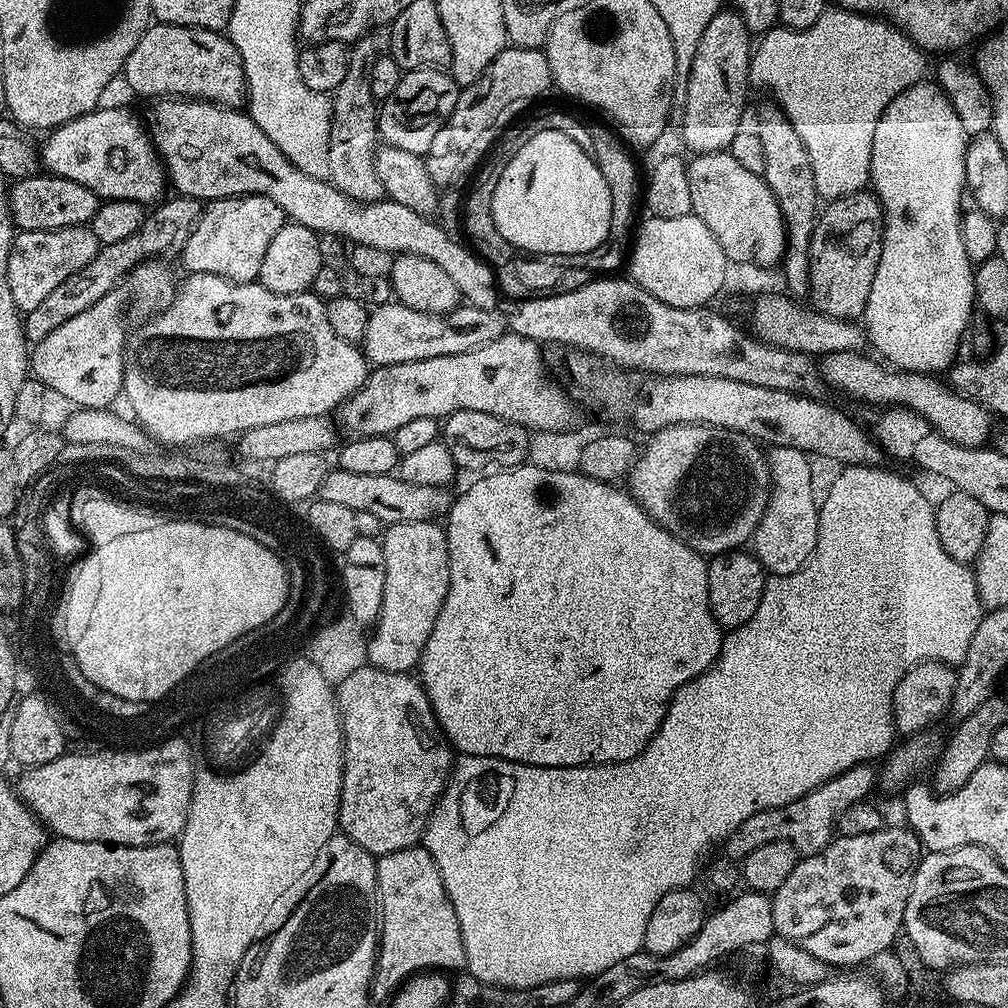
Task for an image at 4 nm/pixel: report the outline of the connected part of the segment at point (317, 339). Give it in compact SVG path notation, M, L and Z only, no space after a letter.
M193 272L186 276L180 293L178 288L171 297L172 305L161 316L156 316L149 322L148 328L156 336L150 337L149 340L129 339L126 344L122 396L132 403L137 416L135 419L151 437L157 436L164 444L184 444L187 440L200 440L203 436L228 436L231 432L243 434L254 426L268 426L270 422L286 422L290 418L328 414L331 413L331 408L332 411L339 409L340 405L350 399L368 379L370 365L363 351L357 345L346 342L341 336L334 334L334 326L330 326L325 301L317 296L315 291L274 294L259 282L235 284L232 280L209 272Z

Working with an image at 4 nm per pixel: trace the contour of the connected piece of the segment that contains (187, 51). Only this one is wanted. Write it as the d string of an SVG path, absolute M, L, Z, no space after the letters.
M153 23L130 50L122 80L140 96L152 98L199 98L225 106L240 106L246 100L244 63L227 35L205 28Z

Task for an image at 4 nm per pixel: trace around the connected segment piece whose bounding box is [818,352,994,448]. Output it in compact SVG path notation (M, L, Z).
M830 352L819 361L818 367L829 389L836 391L837 388L838 391L845 392L856 400L865 400L868 404L914 410L919 416L924 416L937 432L941 432L947 440L953 440L956 444L978 448L987 441L984 439L988 435L993 435L994 416L984 405L969 396L963 396L935 375L893 370L879 359L876 360L871 360L864 352Z

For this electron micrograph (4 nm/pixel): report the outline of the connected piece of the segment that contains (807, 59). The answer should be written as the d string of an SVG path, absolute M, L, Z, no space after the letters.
M829 7L806 30L781 27L763 33L760 45L755 45L750 60L753 81L764 80L773 92L775 103L798 130L806 154L810 154L810 170L814 170L817 197L837 200L846 194L865 191L869 187L868 167L874 126L884 108L896 95L917 83L924 72L925 53L899 28L889 21L863 12L847 12L844 8Z

